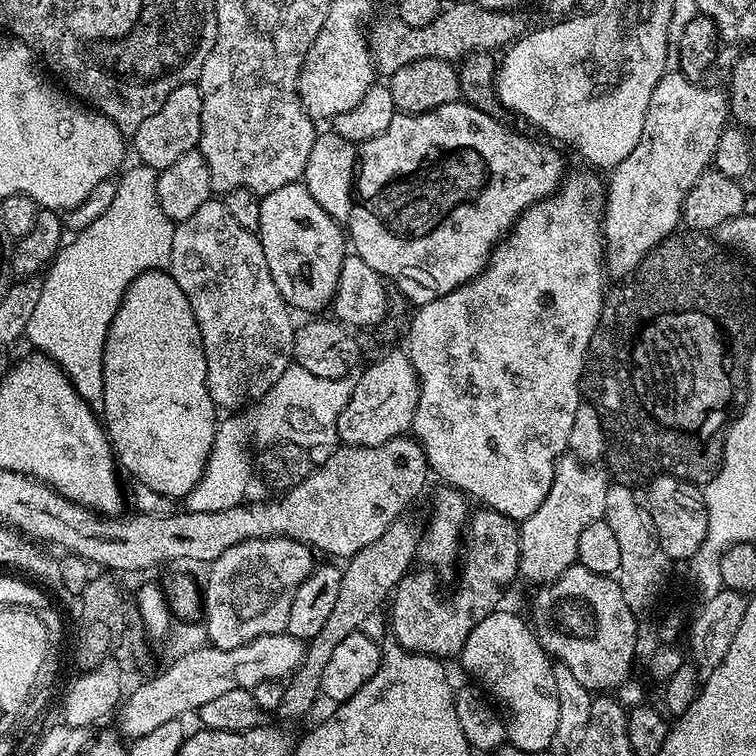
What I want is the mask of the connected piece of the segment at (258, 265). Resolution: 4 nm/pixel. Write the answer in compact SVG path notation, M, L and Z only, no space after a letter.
M209 198L190 214L190 218L176 224L168 268L194 310L206 354L206 382L217 409L244 410L260 401L293 363L297 325L292 324L293 309L288 307L282 294L278 294L274 278L270 278L270 266L266 266L266 254L262 254L259 235L240 226L223 199Z

